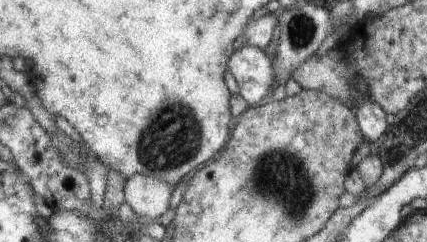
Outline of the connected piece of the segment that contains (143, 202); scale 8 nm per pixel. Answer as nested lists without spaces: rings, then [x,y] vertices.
[[[135,173],[127,178],[123,187],[124,201],[129,204],[136,215],[158,221],[158,218],[169,209],[173,185]]]

